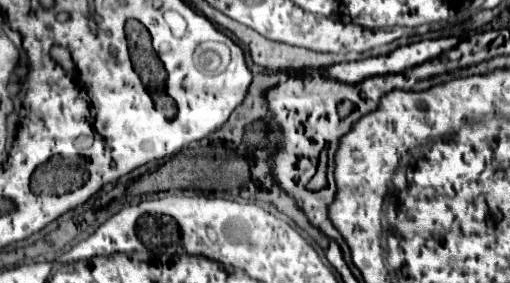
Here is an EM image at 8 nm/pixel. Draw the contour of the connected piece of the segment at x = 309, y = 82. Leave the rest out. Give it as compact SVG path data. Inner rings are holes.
M376 75L368 77L356 85L348 85L330 77L290 77L286 83L278 83L276 87L268 89L264 95L264 103L268 109L268 117L276 123L278 141L272 145L268 167L272 179L280 185L286 195L290 195L298 209L308 217L310 225L320 229L324 235L338 235L338 231L328 221L328 205L334 197L334 179L332 179L332 155L336 149L338 139L350 129L356 113L364 115L372 109L376 109L380 97L386 93L386 77ZM338 101L352 101L356 105L352 115L348 115L344 121L338 117L336 103ZM326 149L328 151L328 185L320 191L310 191L306 185L318 171L318 153Z

